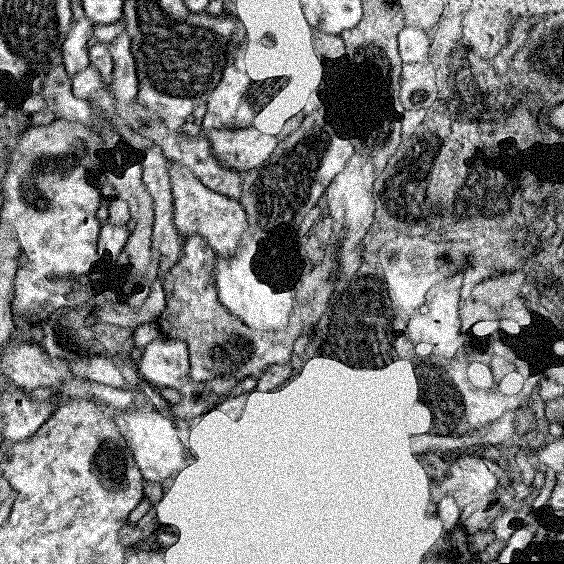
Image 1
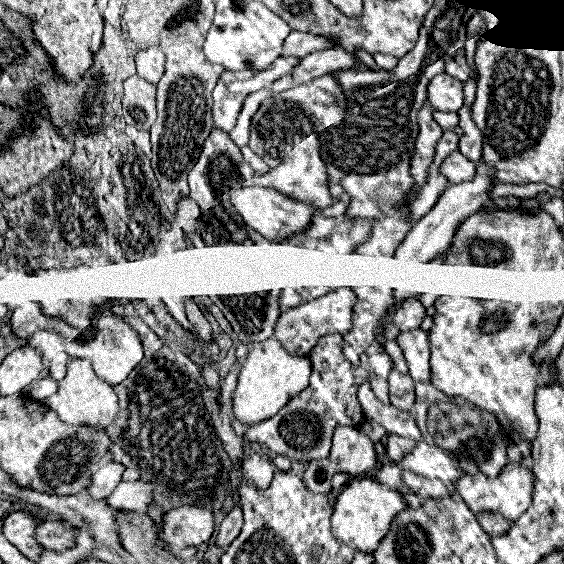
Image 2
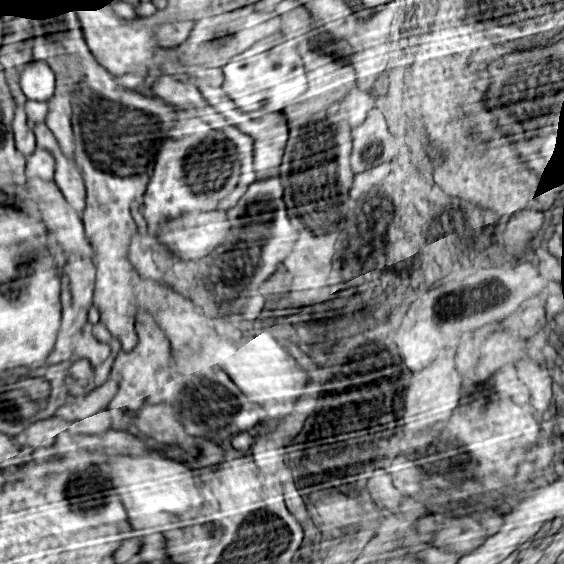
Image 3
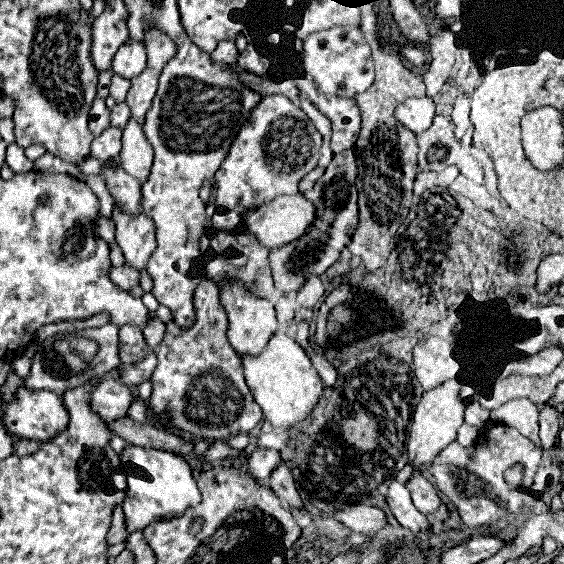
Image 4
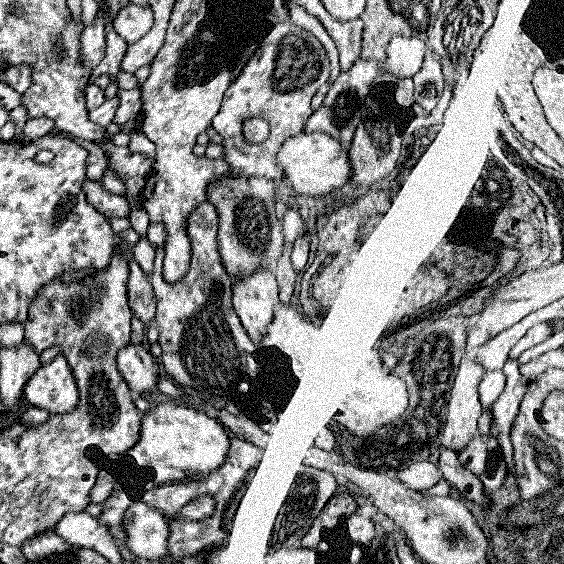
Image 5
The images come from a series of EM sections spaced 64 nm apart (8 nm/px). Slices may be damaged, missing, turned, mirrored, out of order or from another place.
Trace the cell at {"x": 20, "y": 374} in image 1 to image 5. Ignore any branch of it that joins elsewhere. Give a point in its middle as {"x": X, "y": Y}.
{"x": 51, "y": 387}

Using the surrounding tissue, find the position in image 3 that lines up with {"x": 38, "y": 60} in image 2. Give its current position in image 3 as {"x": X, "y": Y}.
{"x": 471, "y": 107}

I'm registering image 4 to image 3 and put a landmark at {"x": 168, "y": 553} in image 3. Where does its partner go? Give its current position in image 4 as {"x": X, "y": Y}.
{"x": 148, "y": 542}

